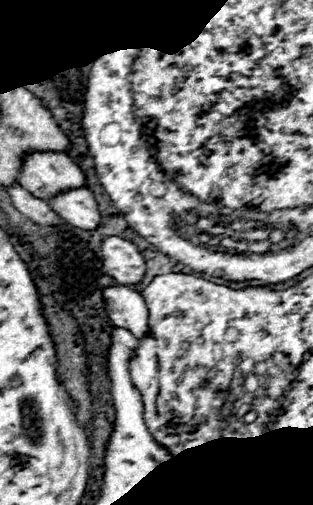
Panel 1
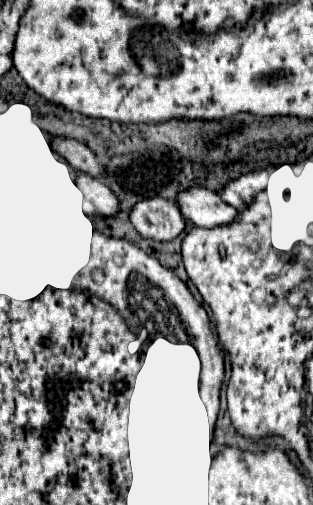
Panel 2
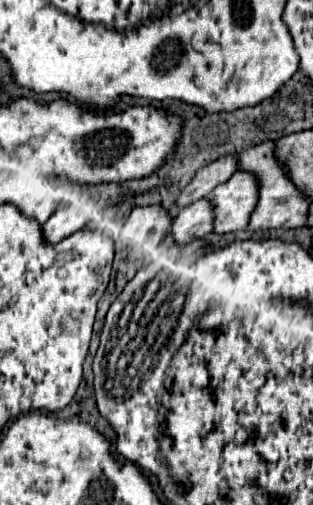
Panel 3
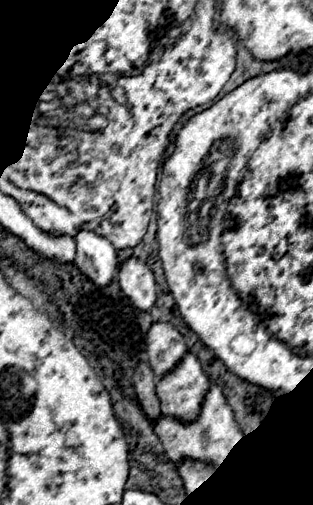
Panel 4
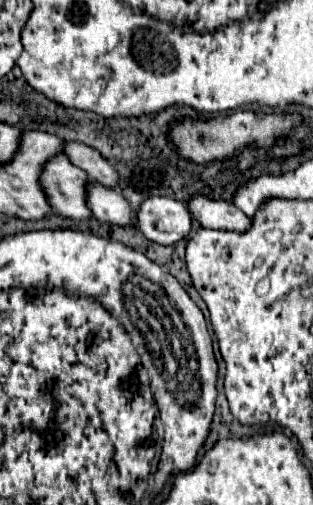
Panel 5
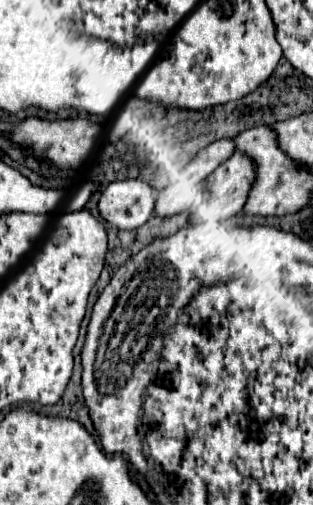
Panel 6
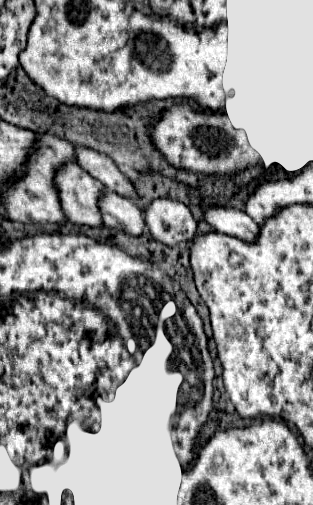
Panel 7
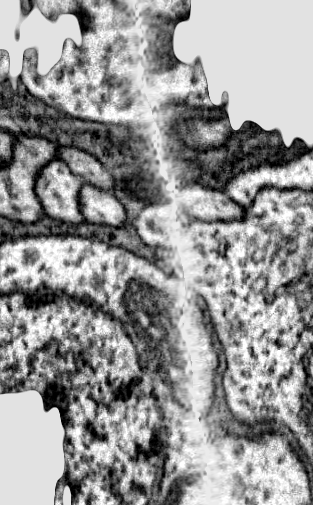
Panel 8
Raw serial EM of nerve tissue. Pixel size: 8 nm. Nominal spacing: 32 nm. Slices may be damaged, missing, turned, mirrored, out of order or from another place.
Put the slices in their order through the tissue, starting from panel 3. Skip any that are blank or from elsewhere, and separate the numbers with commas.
3, 7, 6, 5, 8, 2, 1, 4

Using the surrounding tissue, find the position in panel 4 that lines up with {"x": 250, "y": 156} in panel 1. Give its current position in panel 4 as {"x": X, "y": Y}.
{"x": 285, "y": 210}

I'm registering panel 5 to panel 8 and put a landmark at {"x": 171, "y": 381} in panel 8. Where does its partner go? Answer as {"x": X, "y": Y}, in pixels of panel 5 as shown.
{"x": 167, "y": 374}

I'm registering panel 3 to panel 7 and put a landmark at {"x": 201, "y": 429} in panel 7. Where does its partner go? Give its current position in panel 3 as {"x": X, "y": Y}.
{"x": 104, "y": 425}

